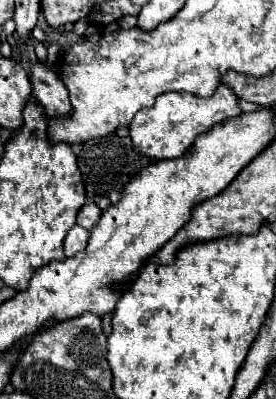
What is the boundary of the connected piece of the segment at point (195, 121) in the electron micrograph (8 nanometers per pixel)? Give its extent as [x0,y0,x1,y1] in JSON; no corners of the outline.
[129,84,241,160]

